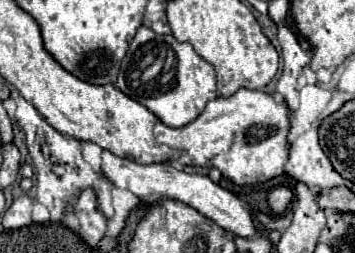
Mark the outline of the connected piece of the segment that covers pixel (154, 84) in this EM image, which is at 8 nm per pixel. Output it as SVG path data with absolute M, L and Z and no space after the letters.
M139 27L137 35L133 37L129 51L125 55L125 59L121 61L121 69L119 69L119 77L115 87L121 89L127 97L135 99L137 103L145 105L151 113L155 113L165 125L169 127L183 127L187 123L191 123L207 105L207 101L215 99L215 69L211 63L207 63L205 59L201 59L195 49L189 43L179 43L173 35L157 35L155 31L151 31L149 27Z

